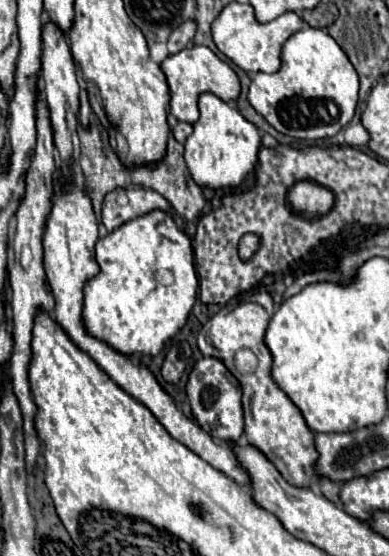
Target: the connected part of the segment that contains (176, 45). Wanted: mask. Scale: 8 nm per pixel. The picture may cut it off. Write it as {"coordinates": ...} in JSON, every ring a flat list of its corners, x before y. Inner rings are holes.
{"coordinates":[[183,22,179,28,173,30,173,34,169,36,169,42,167,42,167,50,169,50,169,56,171,54,177,54,181,52,183,48,187,48,193,40,193,34,195,34,195,22]]}

